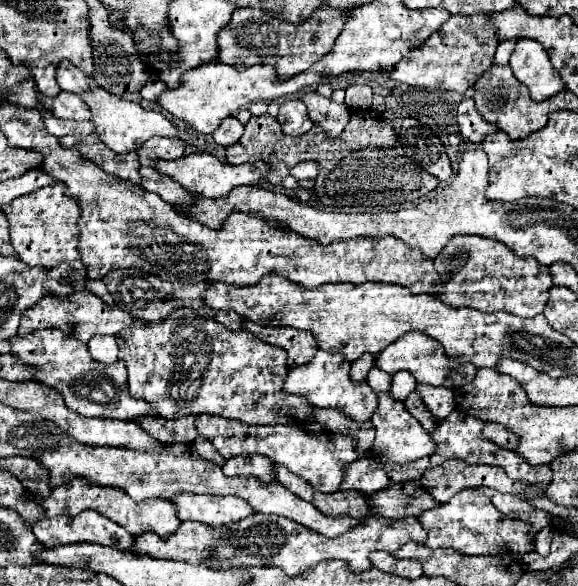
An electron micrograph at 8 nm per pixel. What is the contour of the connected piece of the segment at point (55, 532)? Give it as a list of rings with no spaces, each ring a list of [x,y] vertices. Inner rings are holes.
[[[85,510],[77,516],[43,518],[39,524],[35,524],[33,534],[43,546],[95,542],[129,550],[135,544],[135,536],[95,510]]]

